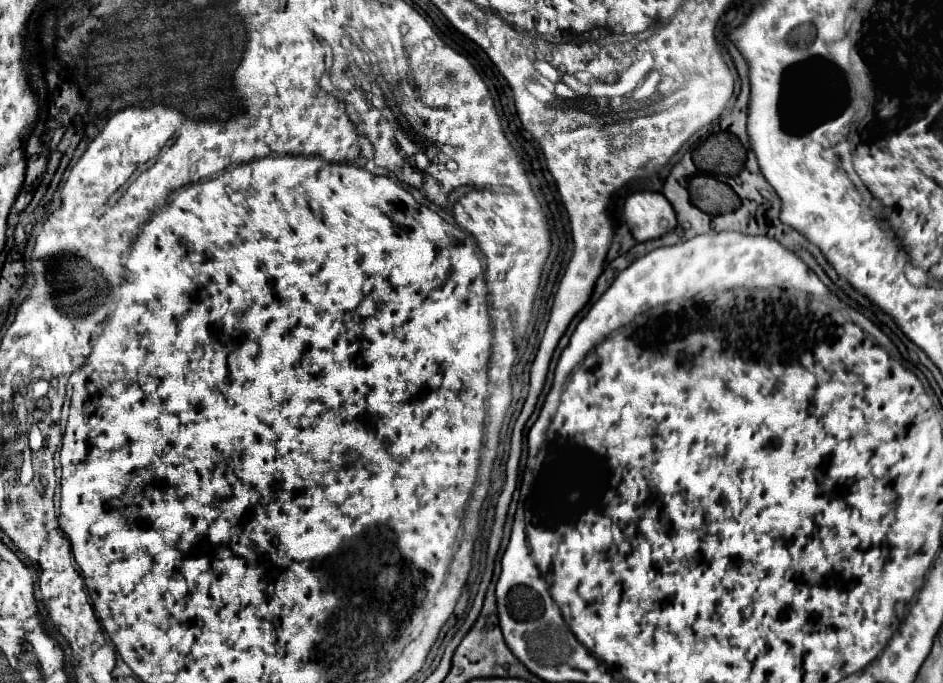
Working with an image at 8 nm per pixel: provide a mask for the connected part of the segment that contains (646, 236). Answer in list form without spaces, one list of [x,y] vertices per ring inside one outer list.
[[[635,192],[625,200],[623,216],[637,242],[661,238],[677,226],[675,210],[661,192]]]

